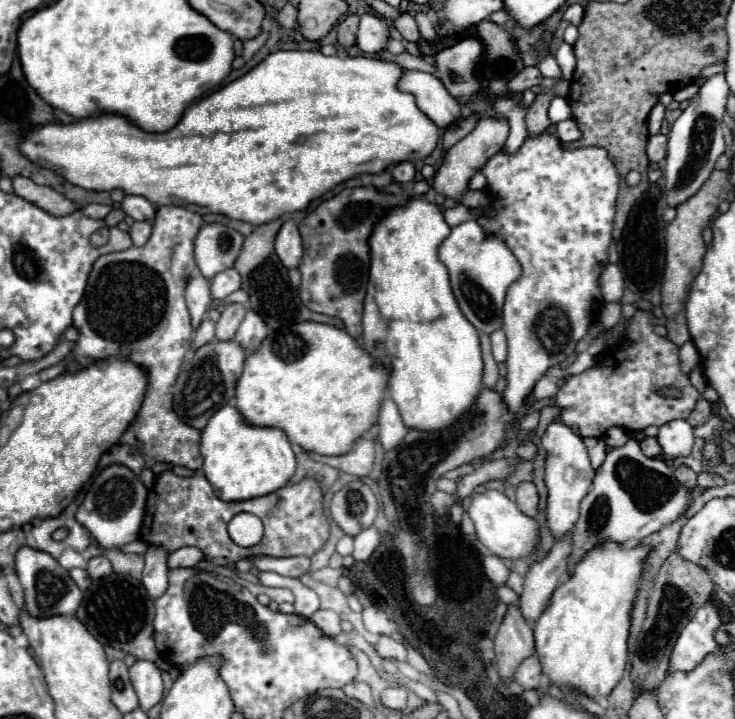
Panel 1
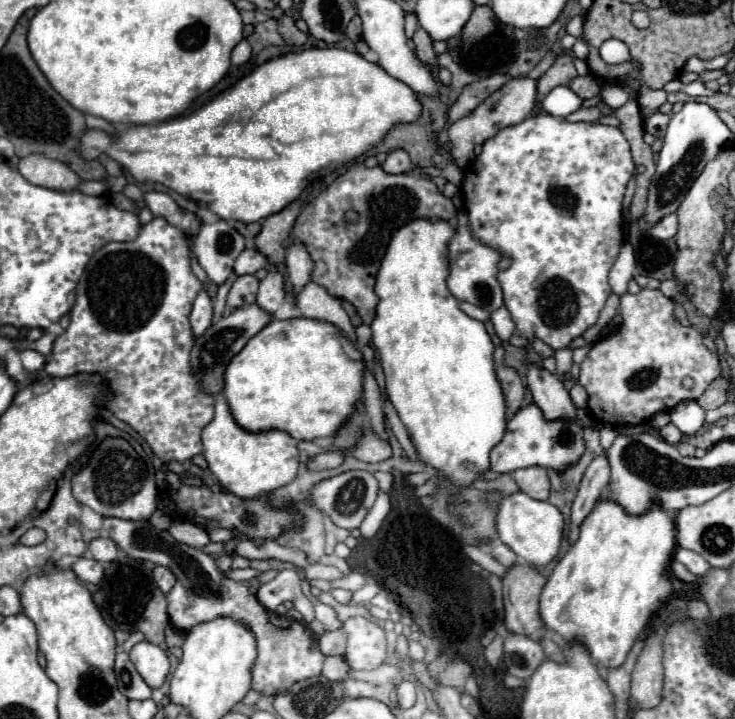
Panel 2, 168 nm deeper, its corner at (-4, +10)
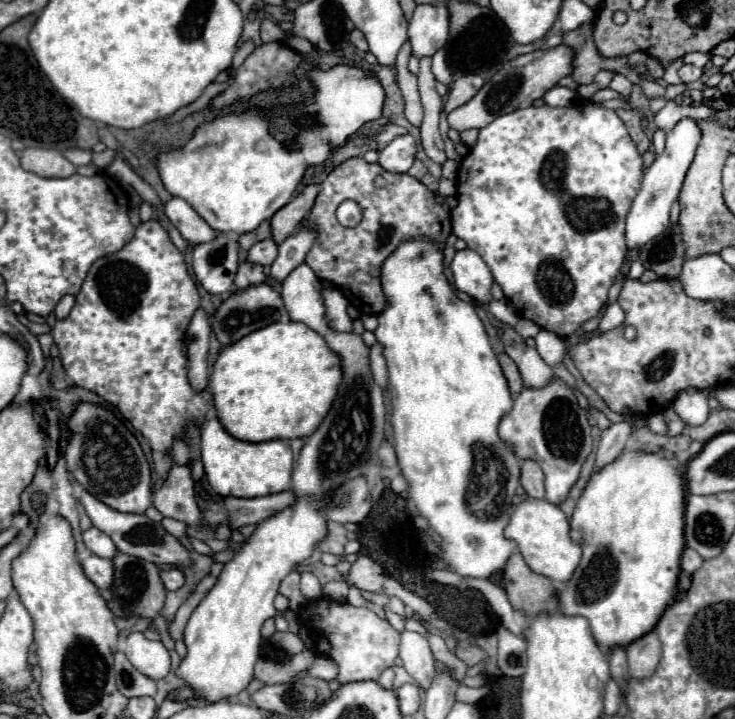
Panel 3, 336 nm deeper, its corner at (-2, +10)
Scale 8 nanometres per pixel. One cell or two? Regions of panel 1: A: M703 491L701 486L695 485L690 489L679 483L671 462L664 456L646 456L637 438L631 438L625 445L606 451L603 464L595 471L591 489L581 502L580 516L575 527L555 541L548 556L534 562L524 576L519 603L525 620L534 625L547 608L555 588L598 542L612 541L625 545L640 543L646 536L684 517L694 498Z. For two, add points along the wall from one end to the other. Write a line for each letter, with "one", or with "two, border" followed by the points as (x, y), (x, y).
A: two, border (572, 531), (571, 553), (567, 563), (570, 569)

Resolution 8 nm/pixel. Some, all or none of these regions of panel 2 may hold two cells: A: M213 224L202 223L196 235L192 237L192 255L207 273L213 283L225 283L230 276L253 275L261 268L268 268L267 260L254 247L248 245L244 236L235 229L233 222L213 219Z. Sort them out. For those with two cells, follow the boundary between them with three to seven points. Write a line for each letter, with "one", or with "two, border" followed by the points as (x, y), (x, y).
A: two, border (247, 244), (234, 259), (232, 264), (233, 275)

